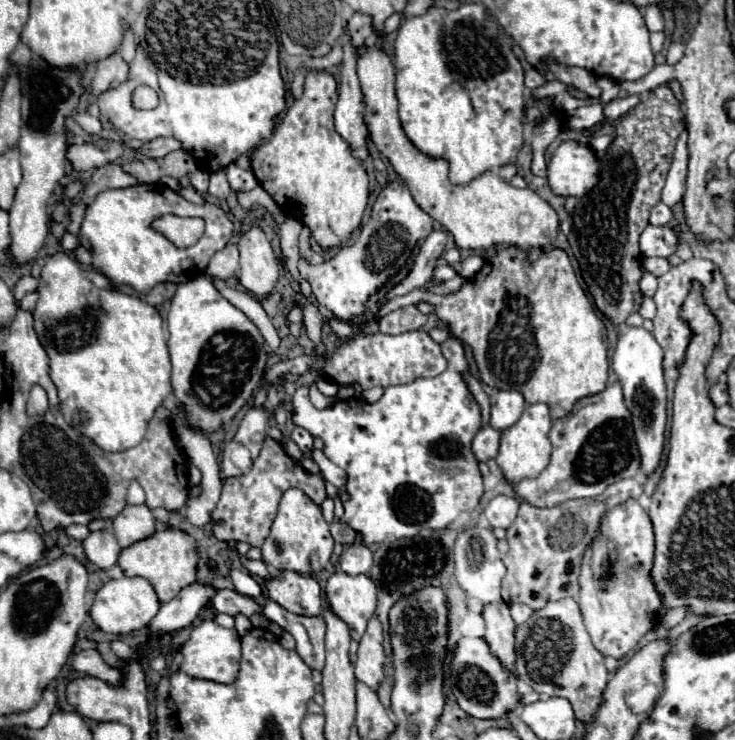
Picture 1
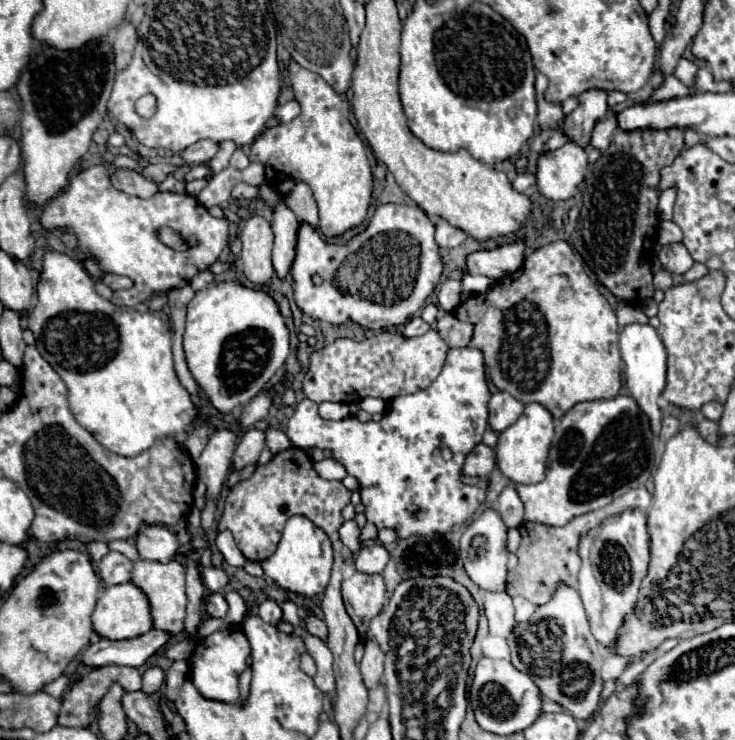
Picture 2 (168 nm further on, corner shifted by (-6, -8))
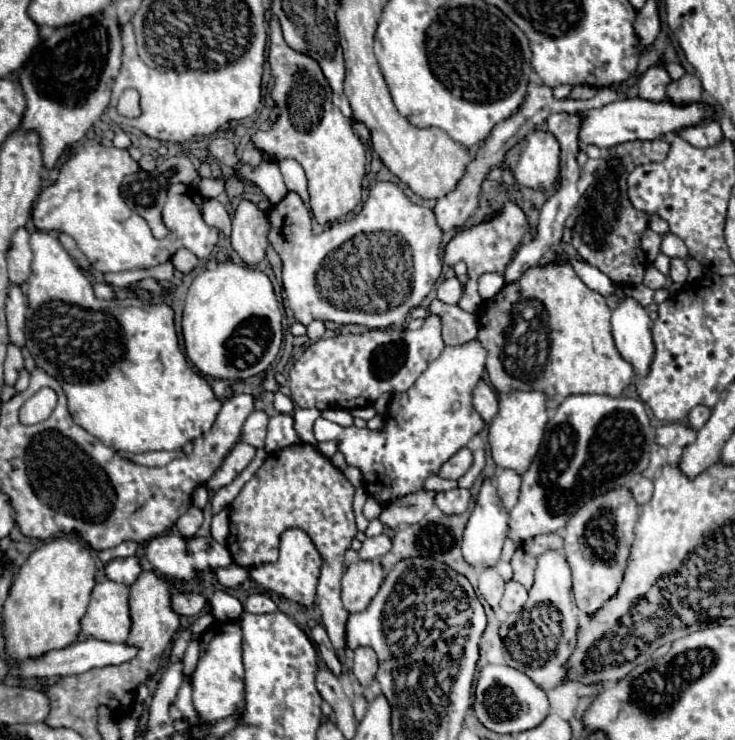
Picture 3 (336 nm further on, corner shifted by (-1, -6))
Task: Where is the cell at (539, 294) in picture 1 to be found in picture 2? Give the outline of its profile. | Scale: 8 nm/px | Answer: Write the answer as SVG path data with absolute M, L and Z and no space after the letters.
M563 240L535 250L515 274L487 294L473 294L455 316L475 326L469 346L483 352L493 384L523 404L543 404L553 418L585 400L615 398L621 390L615 310Z

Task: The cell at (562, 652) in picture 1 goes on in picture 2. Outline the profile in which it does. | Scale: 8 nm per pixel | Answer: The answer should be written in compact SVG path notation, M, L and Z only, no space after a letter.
M559 584L547 604L537 606L533 616L517 624L509 636L511 664L523 674L531 676L541 694L559 702L577 720L589 720L599 706L603 690L601 680L601 650L599 642L589 630L589 622L581 604L581 596L575 588Z

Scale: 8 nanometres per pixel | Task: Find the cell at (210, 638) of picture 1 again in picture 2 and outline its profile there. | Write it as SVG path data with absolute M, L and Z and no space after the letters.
M227 628L203 638L191 658L191 680L199 694L207 700L235 704L239 700L239 674L247 668L249 652L251 648L241 628Z

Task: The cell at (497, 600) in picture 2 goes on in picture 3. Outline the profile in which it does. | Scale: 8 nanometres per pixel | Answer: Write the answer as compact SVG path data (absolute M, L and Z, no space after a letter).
M486 568L486 570L480 570L480 576L478 576L478 588L480 588L480 594L484 596L484 600L492 606L492 610L498 612L500 608L500 600L504 596L504 578L496 572L496 568Z

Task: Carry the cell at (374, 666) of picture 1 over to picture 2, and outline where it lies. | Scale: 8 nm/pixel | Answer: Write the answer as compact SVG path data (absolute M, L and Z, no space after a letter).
M375 640L365 642L365 656L361 660L361 674L363 674L363 682L367 688L375 688L381 684L383 678L383 660L385 654L381 652L379 644Z

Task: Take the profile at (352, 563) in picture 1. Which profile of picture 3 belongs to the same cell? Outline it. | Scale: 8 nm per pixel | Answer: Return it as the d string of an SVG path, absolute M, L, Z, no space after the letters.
M380 534L374 538L366 538L362 542L358 556L360 556L360 560L380 560L390 548L392 548L392 542L390 542L388 534Z

